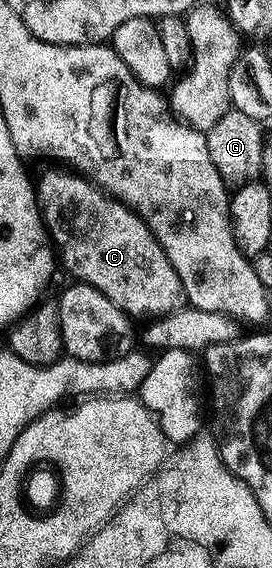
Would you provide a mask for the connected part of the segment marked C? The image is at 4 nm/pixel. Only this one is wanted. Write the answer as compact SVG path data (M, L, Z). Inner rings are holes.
M62 168L44 170L42 178L36 181L42 223L60 258L61 268L63 265L75 282L96 287L100 295L112 299L112 303L131 318L165 318L167 314L162 309L134 309L130 313L134 301L126 301L126 297L130 297L130 273L142 273L146 285L150 285L150 273L154 273L154 277L170 273L170 281L178 278L152 231L128 206L99 189L93 181L69 168Z

